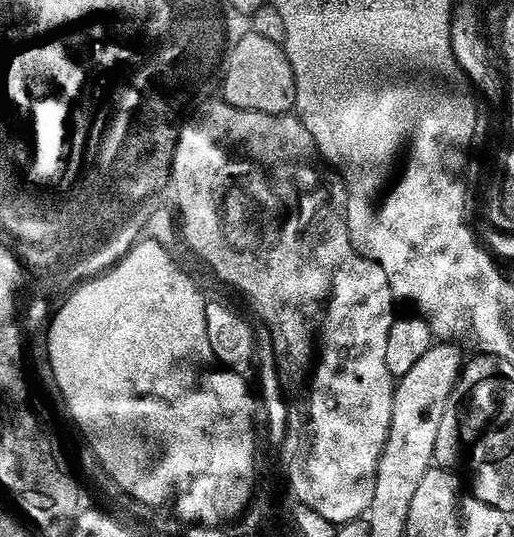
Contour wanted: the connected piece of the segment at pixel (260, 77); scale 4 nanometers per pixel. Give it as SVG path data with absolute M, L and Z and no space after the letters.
M251 33L247 38L242 38L238 50L231 59L230 76L224 83L225 99L234 107L248 109L249 111L264 111L279 115L291 110L294 106L294 65L288 61L281 43L274 43L268 37L260 37Z

